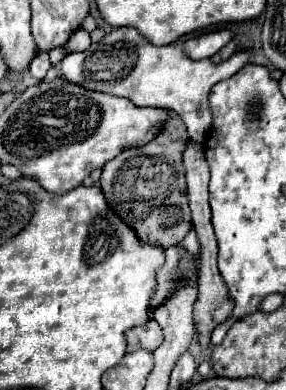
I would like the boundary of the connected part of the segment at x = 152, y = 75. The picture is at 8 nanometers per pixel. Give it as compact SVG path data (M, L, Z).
M119 27L105 35L101 43L93 43L87 51L65 55L61 61L61 77L91 91L125 97L137 107L173 109L183 119L189 139L203 145L211 129L211 111L207 103L209 89L235 75L247 61L249 53L235 53L219 65L213 65L209 59L193 61L183 53L181 45L155 47L153 43L143 41L135 27Z

